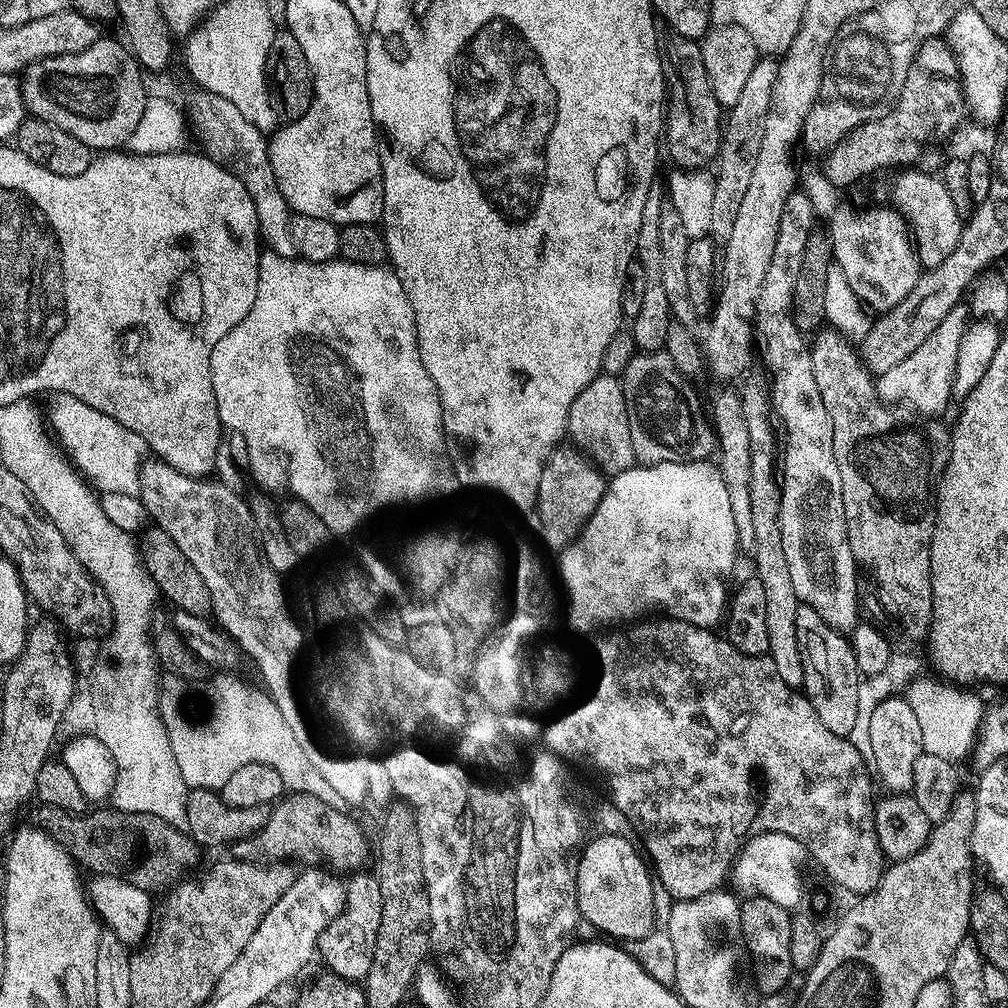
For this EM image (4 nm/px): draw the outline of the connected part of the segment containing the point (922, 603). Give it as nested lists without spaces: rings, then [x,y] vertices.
[[[825,326],[815,333],[811,341],[812,365],[814,366],[814,382],[818,382],[818,394],[822,394],[822,402],[830,414],[830,422],[834,430],[834,458],[838,462],[838,474],[842,474],[842,502],[844,503],[844,513],[846,514],[846,530],[848,531],[848,541],[850,550],[854,554],[857,565],[864,568],[876,579],[876,584],[880,587],[880,596],[884,599],[884,608],[904,627],[904,632],[912,640],[924,640],[929,635],[932,626],[932,583],[930,582],[930,542],[934,534],[936,525],[936,489],[950,458],[952,449],[952,438],[949,429],[943,428],[939,419],[925,416],[924,413],[916,411],[911,406],[905,406],[900,402],[889,402],[880,395],[877,381],[873,373],[868,371],[860,358],[860,353],[854,347],[853,341],[849,340],[844,333],[837,331],[831,326]]]

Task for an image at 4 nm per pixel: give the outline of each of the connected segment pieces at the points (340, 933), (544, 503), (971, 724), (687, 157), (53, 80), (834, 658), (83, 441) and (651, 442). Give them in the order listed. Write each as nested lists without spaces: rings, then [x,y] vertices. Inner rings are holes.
[[[356,870],[346,880],[346,902],[338,918],[320,936],[319,959],[324,959],[323,967],[347,980],[362,982],[370,974],[370,962],[374,958],[374,942],[378,938],[378,926],[382,922],[382,890],[371,871]]]
[[[564,442],[556,446],[544,461],[536,507],[540,512],[540,528],[550,547],[563,549],[566,542],[580,535],[584,523],[594,514],[598,502],[604,497],[607,481],[603,472],[575,445]]]
[[[921,676],[911,683],[904,697],[910,702],[910,708],[921,727],[923,752],[960,764],[964,759],[967,761],[973,753],[986,706],[976,695],[970,693],[973,691],[937,681]]]
[[[669,31],[668,36],[661,35],[660,61],[664,71],[664,83],[668,85],[670,95],[666,100],[666,148],[675,167],[680,170],[704,170],[720,154],[720,133],[722,131],[722,109],[718,98],[714,98],[714,86],[710,86],[710,74],[706,74],[706,62],[702,62],[700,40],[691,40],[682,34]]]
[[[101,38],[78,54],[62,54],[31,64],[22,76],[25,109],[35,119],[54,122],[66,134],[74,134],[90,149],[123,149],[137,129],[150,96],[144,93],[145,73],[117,40]]]
[[[800,605],[798,618],[798,646],[804,663],[803,693],[814,706],[822,726],[839,736],[848,736],[857,721],[858,688],[862,679],[854,658],[851,639],[841,629],[830,626],[818,610]]]
[[[55,393],[51,399],[50,424],[75,466],[96,488],[94,490],[139,496],[141,472],[149,453],[145,440],[73,395]]]
[[[663,350],[637,351],[636,356],[622,373],[626,410],[630,418],[630,442],[634,442],[634,454],[641,465],[689,464],[708,460],[717,451],[716,433],[709,413],[700,405],[700,396],[695,392],[693,381],[687,380],[674,366],[670,354]]]

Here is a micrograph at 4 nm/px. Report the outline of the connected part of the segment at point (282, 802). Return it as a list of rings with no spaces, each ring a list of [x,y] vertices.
[[[293,792],[271,805],[266,826],[253,836],[235,840],[227,845],[226,852],[231,859],[241,860],[243,864],[259,864],[269,862],[316,862],[320,855],[344,867],[356,870],[361,867],[364,855],[369,855],[370,844],[364,841],[364,832],[348,817],[347,811],[339,812],[334,806],[326,806],[322,798],[314,798],[314,794],[298,794]]]

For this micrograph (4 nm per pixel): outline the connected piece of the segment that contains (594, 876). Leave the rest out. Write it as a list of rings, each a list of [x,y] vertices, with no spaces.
[[[600,835],[580,853],[576,871],[576,905],[580,917],[614,940],[640,940],[656,927],[653,877],[637,845],[620,835]]]

